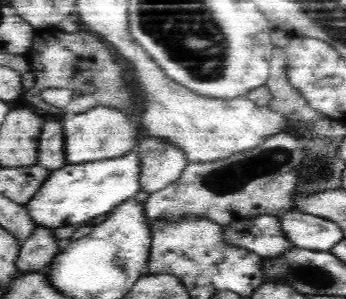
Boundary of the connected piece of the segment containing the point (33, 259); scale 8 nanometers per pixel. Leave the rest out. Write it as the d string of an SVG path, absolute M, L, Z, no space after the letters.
M36 226L33 232L21 241L20 254L16 261L17 269L22 274L47 272L60 253L58 239L53 228Z

